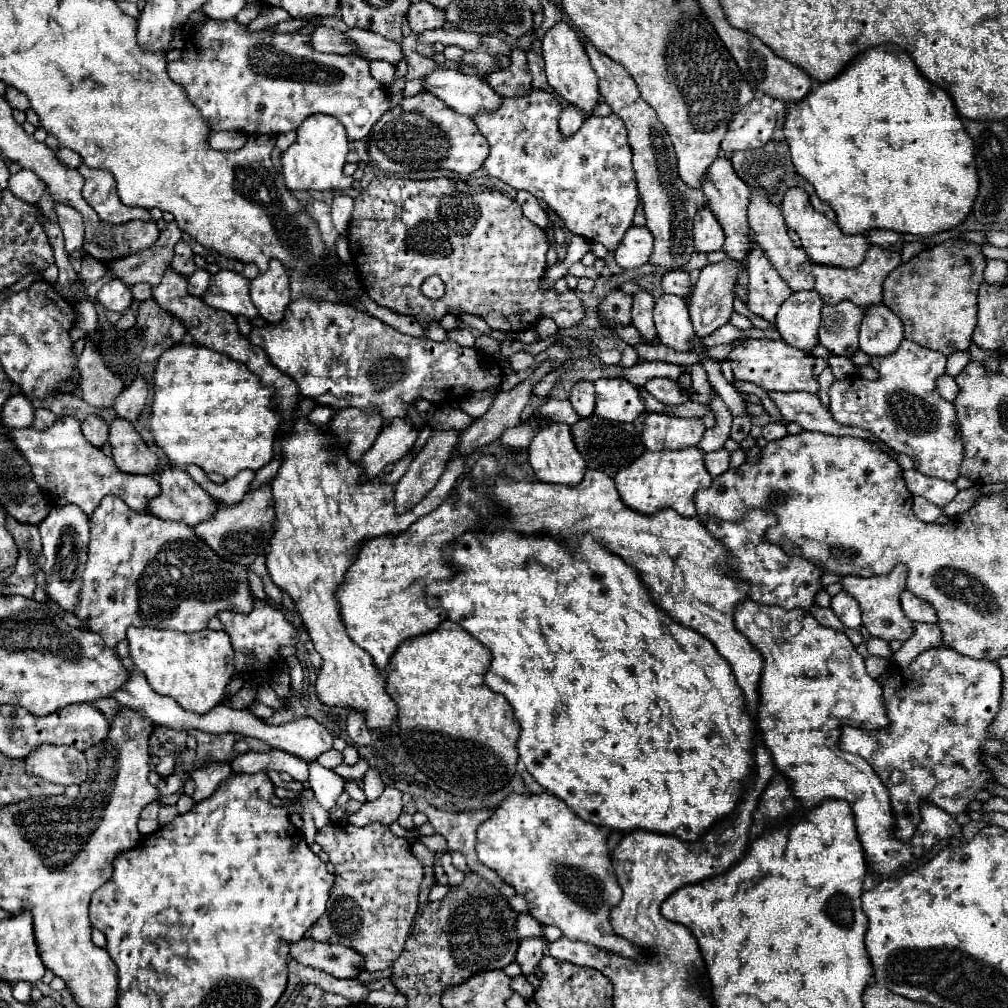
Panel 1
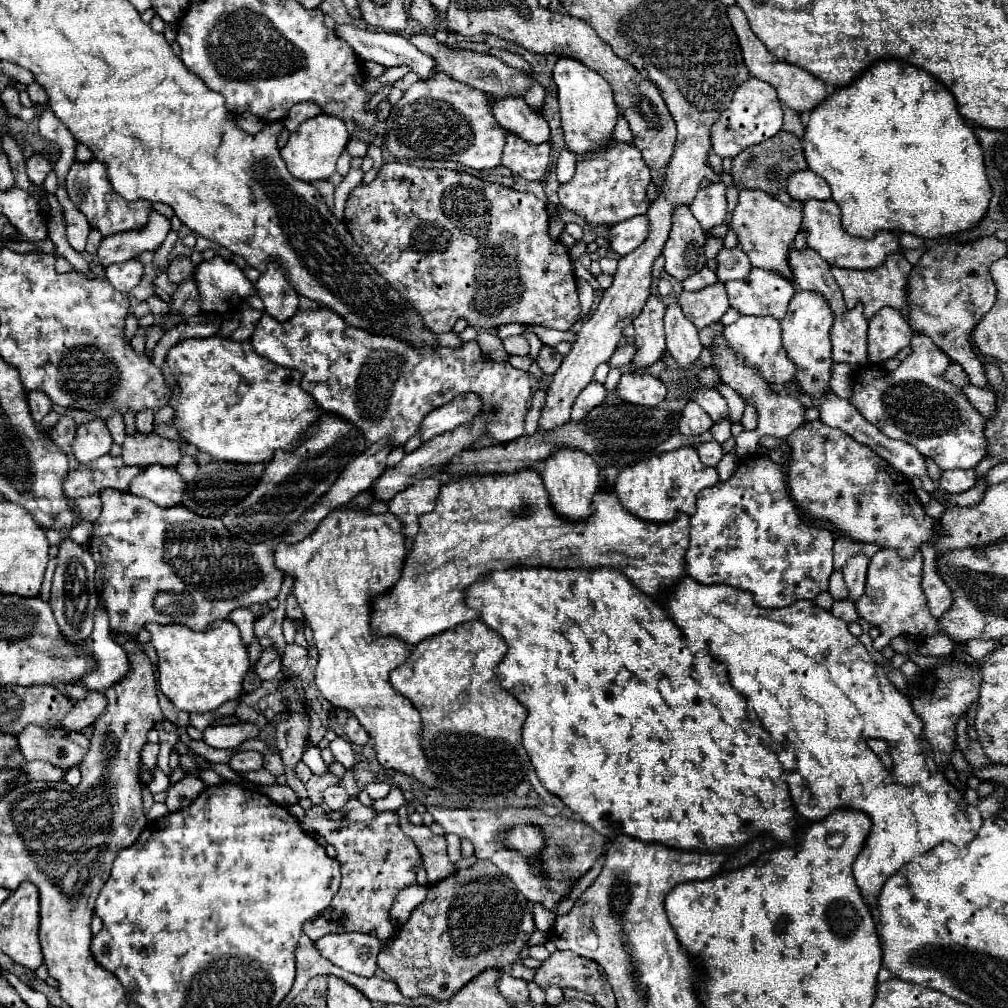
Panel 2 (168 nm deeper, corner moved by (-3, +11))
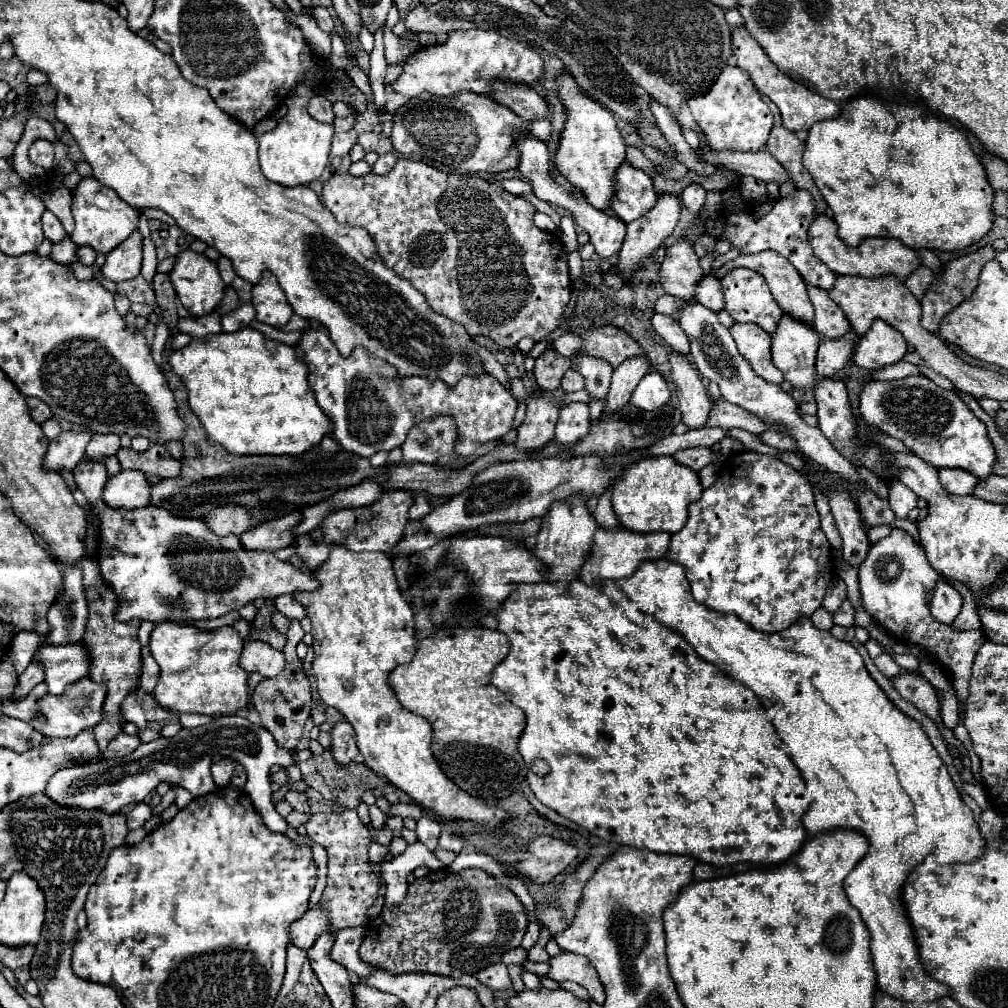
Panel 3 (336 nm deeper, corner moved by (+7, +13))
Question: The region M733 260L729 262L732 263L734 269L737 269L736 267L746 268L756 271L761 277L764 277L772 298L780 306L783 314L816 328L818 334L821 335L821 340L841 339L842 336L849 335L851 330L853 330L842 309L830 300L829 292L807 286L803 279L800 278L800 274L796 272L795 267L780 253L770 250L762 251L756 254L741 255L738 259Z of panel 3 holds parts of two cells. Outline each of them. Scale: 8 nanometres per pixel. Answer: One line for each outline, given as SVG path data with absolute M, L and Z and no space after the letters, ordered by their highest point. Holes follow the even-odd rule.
M769 250L756 254L741 255L738 259L733 260L729 262L732 263L734 269L737 269L736 267L746 268L756 271L761 277L764 277L764 281L766 281L766 285L770 289L772 298L780 306L783 314L789 315L795 320L815 328L815 309L813 309L812 301L810 301L807 285L800 278L800 274L796 272L795 267L788 262L788 259L784 258L780 253L776 253L776 251Z
M807 286L810 301L815 309L814 324L816 331L824 339L841 339L853 330L842 309L830 300L829 292Z

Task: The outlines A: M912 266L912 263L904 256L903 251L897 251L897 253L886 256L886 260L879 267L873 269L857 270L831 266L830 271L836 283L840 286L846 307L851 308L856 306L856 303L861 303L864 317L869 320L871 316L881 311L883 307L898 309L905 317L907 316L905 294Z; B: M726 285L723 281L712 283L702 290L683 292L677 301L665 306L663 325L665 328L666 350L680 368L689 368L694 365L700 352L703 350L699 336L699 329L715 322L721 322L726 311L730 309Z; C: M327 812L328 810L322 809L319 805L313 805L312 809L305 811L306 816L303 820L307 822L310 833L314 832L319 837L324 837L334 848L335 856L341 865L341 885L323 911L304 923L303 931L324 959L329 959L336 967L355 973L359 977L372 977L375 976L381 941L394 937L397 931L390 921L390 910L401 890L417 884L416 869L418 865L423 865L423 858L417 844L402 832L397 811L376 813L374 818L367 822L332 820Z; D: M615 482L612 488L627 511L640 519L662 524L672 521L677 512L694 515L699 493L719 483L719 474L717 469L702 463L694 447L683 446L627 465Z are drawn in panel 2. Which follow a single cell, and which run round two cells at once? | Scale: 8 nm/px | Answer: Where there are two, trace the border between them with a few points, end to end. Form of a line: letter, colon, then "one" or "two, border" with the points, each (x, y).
A: one
B: two, border (677, 300), (685, 316), (698, 330)
C: two, border (381, 940), (372, 933), (347, 931), (328, 933), (313, 941)
D: one

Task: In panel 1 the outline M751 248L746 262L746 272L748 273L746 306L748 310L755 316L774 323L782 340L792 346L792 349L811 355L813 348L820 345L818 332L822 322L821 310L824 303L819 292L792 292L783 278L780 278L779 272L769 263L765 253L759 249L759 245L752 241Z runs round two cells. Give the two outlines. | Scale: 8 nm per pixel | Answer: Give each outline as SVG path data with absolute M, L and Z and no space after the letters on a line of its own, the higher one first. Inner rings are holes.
M751 242L746 262L748 290L746 306L755 316L774 323L777 311L791 296L791 288L780 278L756 242Z
M792 292L777 311L774 327L792 349L811 355L813 348L820 345L818 332L823 306L819 292Z

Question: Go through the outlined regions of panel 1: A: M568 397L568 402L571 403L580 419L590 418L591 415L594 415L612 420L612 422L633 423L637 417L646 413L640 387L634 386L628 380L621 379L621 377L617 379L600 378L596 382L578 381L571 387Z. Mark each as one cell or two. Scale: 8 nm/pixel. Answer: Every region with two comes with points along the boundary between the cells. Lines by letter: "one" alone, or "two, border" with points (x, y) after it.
A: two, border (594, 382), (595, 398), (594, 414)

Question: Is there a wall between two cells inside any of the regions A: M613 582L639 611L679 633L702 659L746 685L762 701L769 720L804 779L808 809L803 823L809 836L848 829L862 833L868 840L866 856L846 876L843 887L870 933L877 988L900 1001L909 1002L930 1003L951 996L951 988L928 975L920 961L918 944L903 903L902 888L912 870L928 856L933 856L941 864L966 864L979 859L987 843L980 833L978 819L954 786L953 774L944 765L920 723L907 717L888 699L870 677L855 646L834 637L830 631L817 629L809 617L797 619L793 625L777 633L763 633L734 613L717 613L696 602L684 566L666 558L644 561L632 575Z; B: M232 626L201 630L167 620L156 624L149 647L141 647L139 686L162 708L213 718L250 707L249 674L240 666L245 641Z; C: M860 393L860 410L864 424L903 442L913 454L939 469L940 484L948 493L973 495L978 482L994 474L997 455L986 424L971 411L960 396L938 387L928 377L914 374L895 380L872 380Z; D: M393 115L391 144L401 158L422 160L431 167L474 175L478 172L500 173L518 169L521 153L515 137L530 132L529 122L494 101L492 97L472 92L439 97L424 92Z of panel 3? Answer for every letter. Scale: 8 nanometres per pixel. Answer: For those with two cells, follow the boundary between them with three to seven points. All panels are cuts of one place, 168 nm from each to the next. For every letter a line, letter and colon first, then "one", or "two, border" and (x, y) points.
A: one
B: two, border (149, 647), (151, 656), (158, 665), (159, 671), (153, 695)
C: two, border (939, 470), (942, 467), (964, 468), (981, 479)
D: one

